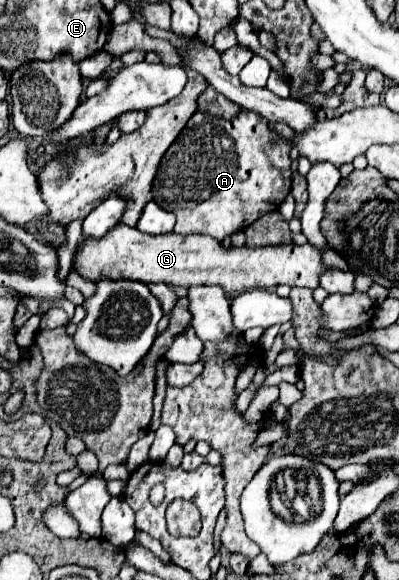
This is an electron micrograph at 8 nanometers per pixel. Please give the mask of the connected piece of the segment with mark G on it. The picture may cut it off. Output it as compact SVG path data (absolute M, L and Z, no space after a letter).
M124 224L114 226L102 240L84 240L84 244L78 248L74 254L72 268L78 270L84 278L96 282L102 276L110 278L128 278L128 280L138 280L144 284L150 282L162 282L168 286L182 286L182 288L192 288L192 286L206 286L206 284L216 284L224 292L244 292L252 288L274 288L280 284L288 286L302 286L302 288L316 288L320 284L320 276L324 268L338 268L338 270L350 270L348 262L332 248L316 248L310 242L296 246L296 244L278 244L278 246L262 246L262 248L248 248L248 246L230 246L224 248L218 240L206 236L206 234L190 234L182 236L176 232L170 234L160 234L160 236L150 236L142 234L138 228L130 228Z

